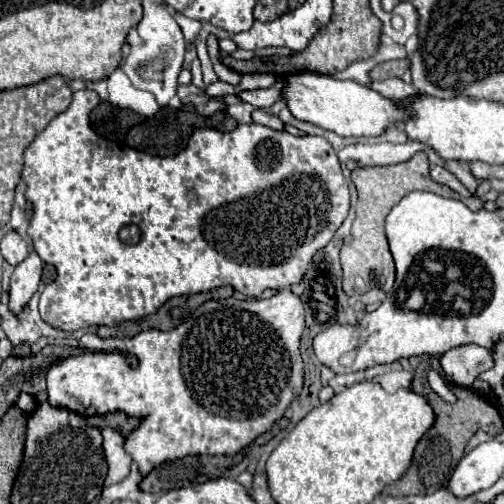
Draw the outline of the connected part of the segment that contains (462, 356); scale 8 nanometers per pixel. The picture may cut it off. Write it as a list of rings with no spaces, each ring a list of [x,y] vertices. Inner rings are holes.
[[[478,345],[454,347],[440,357],[440,365],[450,383],[470,387],[480,373],[492,367],[492,349]]]

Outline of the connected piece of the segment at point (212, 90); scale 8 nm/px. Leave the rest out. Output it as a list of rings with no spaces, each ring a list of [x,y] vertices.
[[[216,81],[216,83],[208,85],[208,87],[204,89],[204,93],[206,93],[208,97],[222,97],[224,93],[226,93],[226,95],[235,94],[236,87],[228,83],[224,83],[224,81]]]

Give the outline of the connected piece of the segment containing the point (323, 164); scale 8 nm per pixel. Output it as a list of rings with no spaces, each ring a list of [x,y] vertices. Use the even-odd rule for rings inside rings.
[[[90,89],[76,91],[70,107],[64,113],[60,113],[56,119],[52,119],[48,123],[48,127],[40,135],[36,135],[36,139],[24,151],[22,179],[26,183],[26,199],[34,205],[28,235],[34,241],[34,249],[40,255],[40,259],[54,265],[56,273],[58,273],[56,279],[50,285],[46,285],[40,295],[40,315],[52,327],[58,327],[62,331],[76,331],[76,329],[84,329],[90,325],[116,325],[122,321],[142,319],[146,315],[156,313],[158,307],[164,301],[168,301],[170,297],[204,293],[204,291],[218,289],[222,285],[230,285],[230,287],[234,287],[234,291],[238,291],[250,299],[260,297],[260,293],[264,289],[290,287],[290,285],[302,281],[304,271],[308,271],[308,263],[312,261],[314,253],[332,241],[334,233],[338,231],[338,227],[344,223],[344,219],[348,215],[348,207],[350,207],[348,183],[342,175],[336,151],[332,149],[332,145],[324,137],[310,137],[310,135],[294,137],[286,131],[274,131],[274,129],[258,125],[258,123],[248,123],[248,125],[238,125],[234,131],[228,131],[228,133],[222,133],[216,129],[198,129],[192,133],[188,145],[178,155],[154,157],[154,155],[130,149],[124,143],[98,137],[90,127],[90,111],[98,103],[100,103],[100,97],[94,91],[90,91]],[[128,223],[136,223],[142,231],[142,239],[134,247],[118,241],[118,231]],[[318,239],[320,239],[320,245],[316,249],[314,241],[318,241]]]

